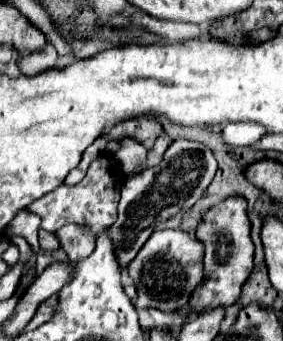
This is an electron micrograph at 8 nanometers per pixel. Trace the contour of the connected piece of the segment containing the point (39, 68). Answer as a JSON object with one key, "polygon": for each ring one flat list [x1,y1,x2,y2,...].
{"polygon":[[46,43,44,49,20,57,20,59,18,59,18,67,20,67,20,73,22,73,22,75,34,77,34,75,38,75,38,73,44,73,44,71,52,69,54,63,56,63,56,59,58,59,56,49,54,49,50,43]]}

